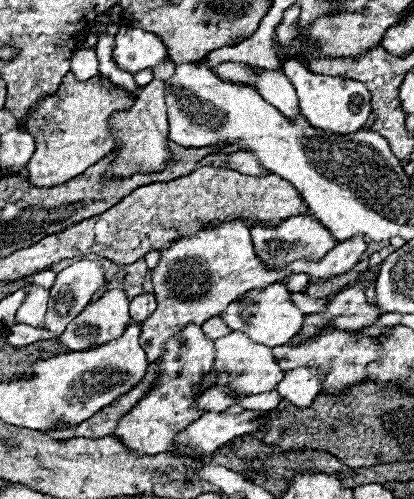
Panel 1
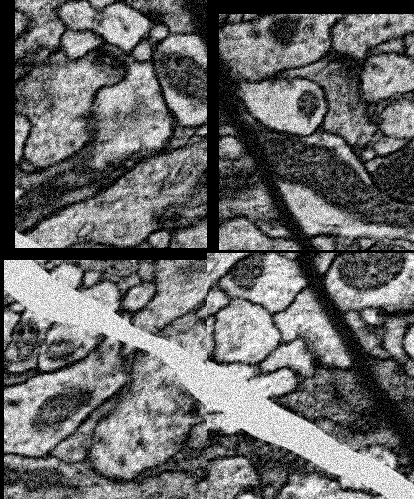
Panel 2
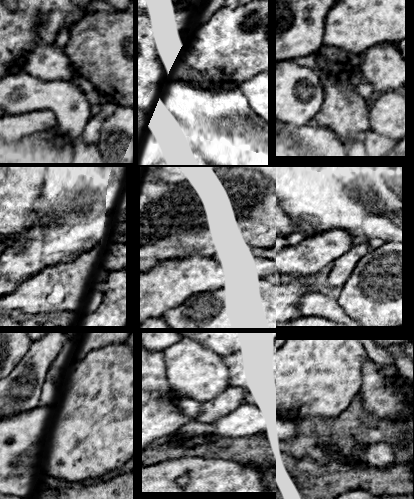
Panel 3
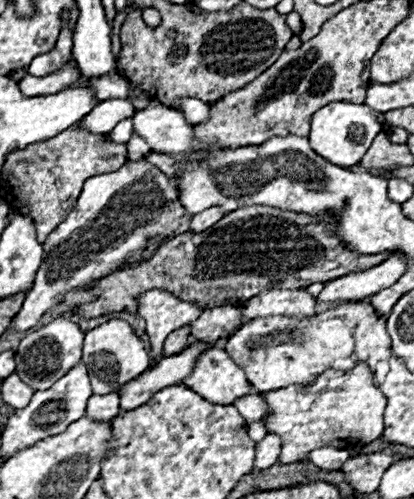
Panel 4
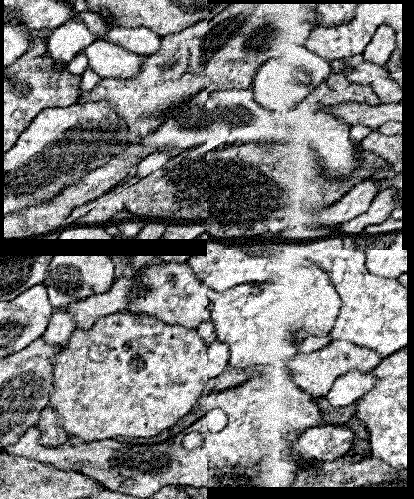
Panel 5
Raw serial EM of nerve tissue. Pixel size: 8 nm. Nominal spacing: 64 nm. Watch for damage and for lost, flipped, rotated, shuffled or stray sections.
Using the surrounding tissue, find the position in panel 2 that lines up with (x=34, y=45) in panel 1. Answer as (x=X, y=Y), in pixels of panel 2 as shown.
(x=28, y=20)

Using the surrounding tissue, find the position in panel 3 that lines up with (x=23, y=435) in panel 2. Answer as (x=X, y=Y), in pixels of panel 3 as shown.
(x=11, y=472)

